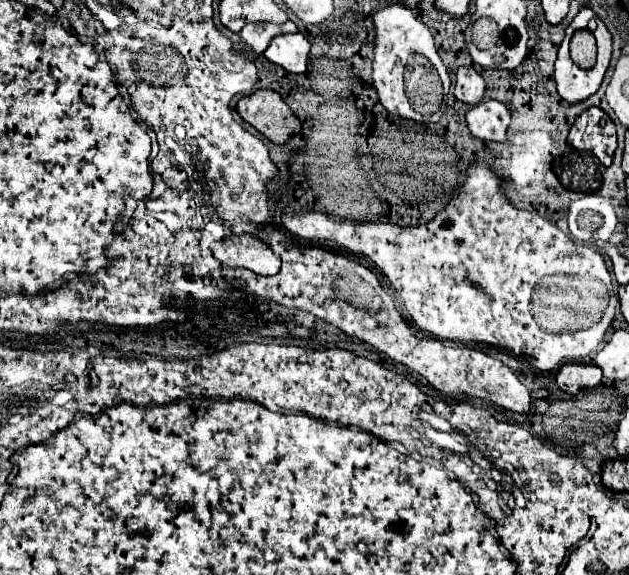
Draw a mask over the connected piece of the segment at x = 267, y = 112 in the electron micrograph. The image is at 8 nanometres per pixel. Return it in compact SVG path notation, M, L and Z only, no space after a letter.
M256 90L236 106L238 114L274 144L284 144L300 132L300 120L274 90Z

